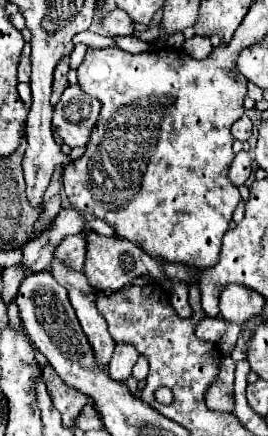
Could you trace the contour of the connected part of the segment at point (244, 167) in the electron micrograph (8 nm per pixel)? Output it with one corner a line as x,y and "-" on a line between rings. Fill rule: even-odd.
241,151
241,153
235,155
233,163
229,165
227,175
229,175
229,181
235,183
235,185
243,185
249,179
249,175
251,175
251,157
249,157
247,151

